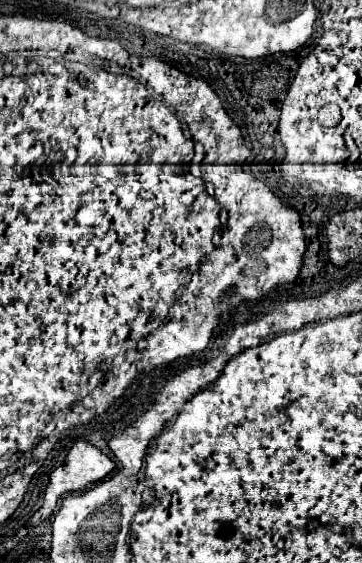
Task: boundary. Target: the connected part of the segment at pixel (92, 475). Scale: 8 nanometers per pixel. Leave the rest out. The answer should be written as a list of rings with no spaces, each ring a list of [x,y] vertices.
[[[83,440],[75,442],[73,448],[69,450],[67,458],[65,458],[65,464],[51,474],[49,486],[47,486],[47,490],[45,490],[45,502],[43,502],[43,506],[32,515],[31,526],[37,526],[37,524],[41,524],[45,518],[49,518],[49,514],[55,510],[55,506],[57,506],[57,502],[63,498],[63,494],[83,490],[83,488],[87,488],[87,486],[91,486],[91,484],[95,484],[95,482],[107,478],[113,470],[115,470],[115,462],[113,462],[109,456],[105,456],[99,448],[95,448],[93,444],[83,442]]]

